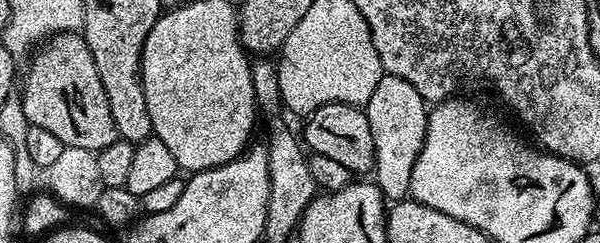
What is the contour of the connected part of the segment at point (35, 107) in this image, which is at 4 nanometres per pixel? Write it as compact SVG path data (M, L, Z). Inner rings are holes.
M82 33L55 34L30 55L29 61L31 63L27 66L27 75L24 78L22 75L21 78L23 90L21 89L19 99L30 125L45 128L52 136L57 136L57 140L61 140L63 147L72 146L98 152L107 148L109 144L120 141L117 125L114 124L112 113L109 112L109 99Z

